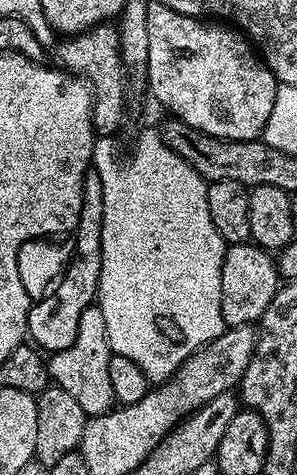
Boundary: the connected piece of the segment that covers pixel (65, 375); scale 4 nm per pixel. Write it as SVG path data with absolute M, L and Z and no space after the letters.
M97 307L88 308L80 315L76 339L67 350L49 354L50 381L68 391L68 395L72 395L72 399L76 399L80 407L84 407L87 418L99 417L115 408L114 392L108 376L111 356L108 327L104 327L104 311Z

